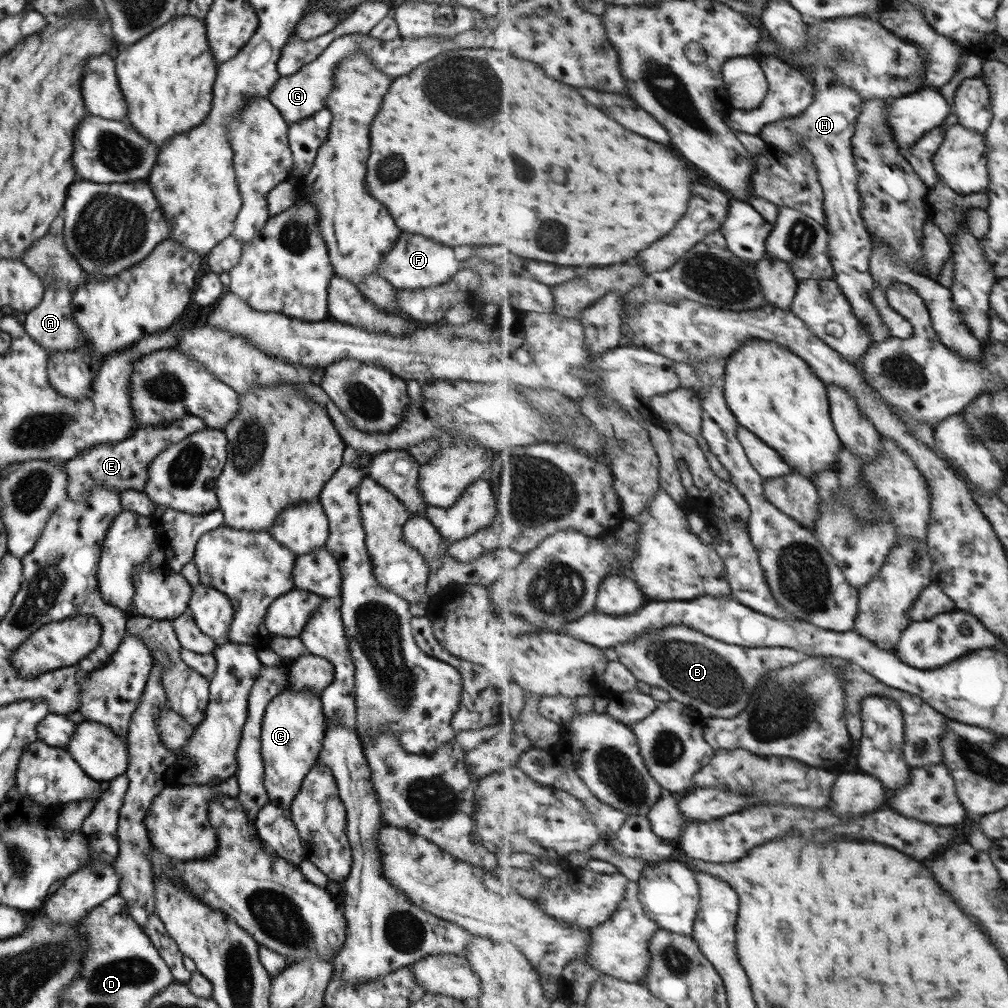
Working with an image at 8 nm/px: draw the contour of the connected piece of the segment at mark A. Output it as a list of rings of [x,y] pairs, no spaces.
[[[44,287],[42,299],[32,308],[23,320],[23,328],[27,336],[42,346],[43,349],[53,352],[73,351],[85,342],[85,337],[73,322],[72,308],[70,307],[71,293],[65,287]]]

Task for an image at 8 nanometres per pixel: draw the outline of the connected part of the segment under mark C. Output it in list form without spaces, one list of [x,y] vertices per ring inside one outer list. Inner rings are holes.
[[[285,689],[269,701],[260,724],[262,781],[269,804],[277,808],[290,807],[301,781],[318,758],[325,728],[319,697],[309,691]]]

